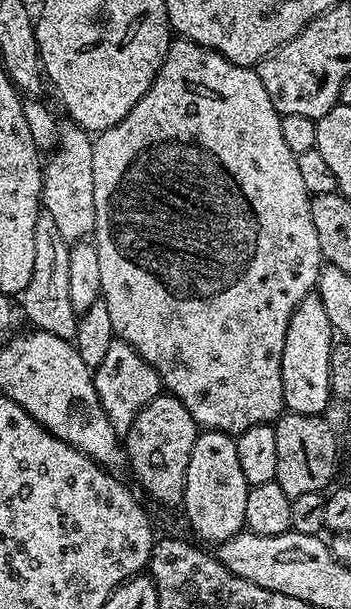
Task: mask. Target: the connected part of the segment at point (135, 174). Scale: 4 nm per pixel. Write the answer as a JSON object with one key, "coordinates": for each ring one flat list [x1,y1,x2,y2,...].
{"coordinates":[[178,36,171,41,164,64,160,68,160,72,156,72,156,80,152,80,148,92,144,92,144,96,136,104,136,108,132,108,132,112,128,112,128,116,124,120,120,120,120,124,101,131,94,138,92,184,94,185,94,195,96,196,96,224,94,225,92,241,98,247,100,284,102,285,101,301,105,302,108,308,108,317,112,319,115,339,128,343,157,372,158,377,162,379,163,387,172,397,180,400,180,404,184,404,184,408,188,408,188,412,192,412,192,420,196,420,199,427,206,430,219,430,231,436,240,435,253,426,273,424,282,417,284,407,282,405,280,360,284,356,284,336,288,336,288,324,292,320,292,312,296,312,300,300,304,300,304,296,308,296,317,287,318,271,324,265,320,240,316,236,316,224,312,224,312,204,310,203,312,196,304,188,304,179,300,177,298,155,292,152,292,148,288,148,284,135,280,133,281,119,282,115,274,107,272,100,268,100,268,92,264,88,264,84,260,84,260,76,257,69,241,66,240,64,232,64,232,60,220,56,216,51,209,50,200,44,190,42,188,39]]}

